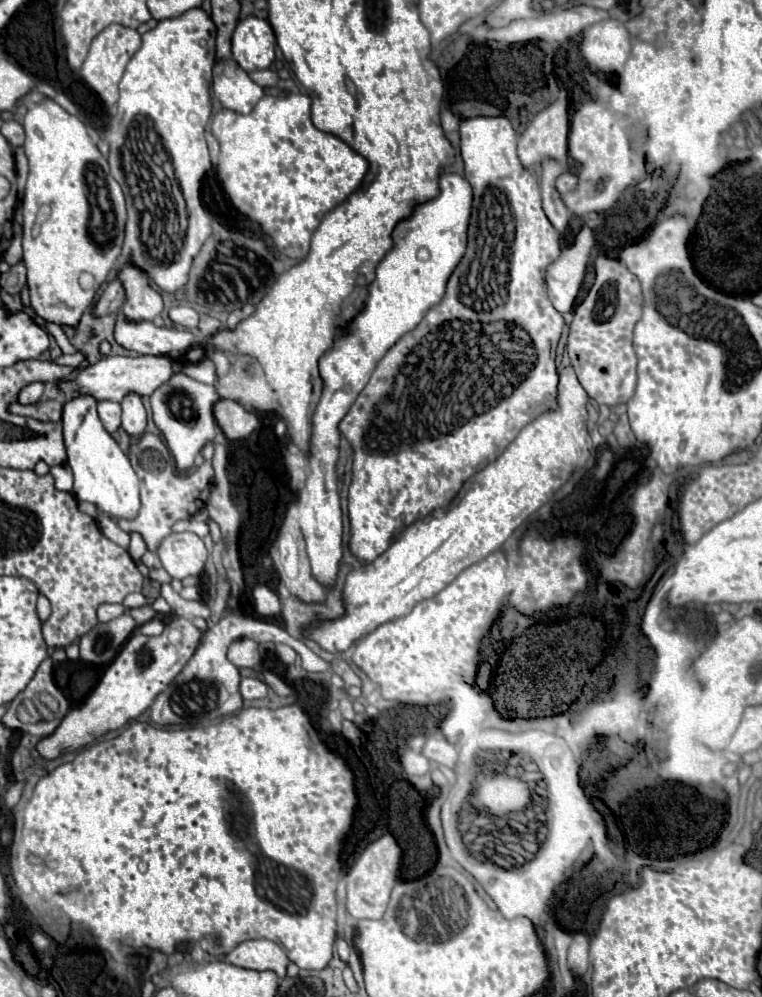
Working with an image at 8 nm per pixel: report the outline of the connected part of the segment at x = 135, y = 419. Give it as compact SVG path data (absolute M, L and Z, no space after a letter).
M136 393L126 395L122 401L122 429L130 437L140 437L146 431L146 409Z

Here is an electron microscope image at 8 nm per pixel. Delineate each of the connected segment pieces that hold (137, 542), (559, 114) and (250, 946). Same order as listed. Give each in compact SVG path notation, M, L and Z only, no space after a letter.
M132 533L130 537L132 537L132 541L130 541L130 555L138 561L138 559L142 557L142 553L146 551L146 547L144 547L144 539L140 539L140 535L136 535L136 533Z
M562 89L560 97L542 109L518 139L518 157L524 167L534 167L544 157L568 161L568 93Z
M268 939L242 941L224 957L224 961L244 969L256 969L256 971L270 969L278 973L278 977L286 975L286 965L288 965L288 957L284 949Z

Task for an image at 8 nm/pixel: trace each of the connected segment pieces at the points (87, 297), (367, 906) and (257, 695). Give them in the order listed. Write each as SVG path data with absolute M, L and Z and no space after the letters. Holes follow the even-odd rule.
M46 99L34 105L22 123L26 131L24 151L30 163L28 183L22 199L24 211L24 263L28 269L28 289L30 303L36 315L40 315L48 323L78 327L84 311L92 307L92 299L98 287L106 281L110 269L114 267L124 241L124 223L126 223L126 203L124 193L114 177L110 177L108 161L98 151L92 141L86 125L64 111L52 99ZM90 273L94 277L94 285L84 289L80 285L80 275Z
M384 833L382 837L378 837L366 847L366 851L358 857L354 867L350 869L348 885L346 885L346 893L348 893L346 907L354 919L380 919L384 915L392 887L398 879L400 863L402 863L402 849L398 847L396 839L390 833Z
M246 677L242 679L240 683L240 693L246 701L252 701L252 699L264 699L266 693L268 693L268 687L264 681L256 679L256 677Z

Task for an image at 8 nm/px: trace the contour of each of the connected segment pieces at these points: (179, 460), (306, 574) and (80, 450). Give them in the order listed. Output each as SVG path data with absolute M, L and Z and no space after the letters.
M174 375L162 387L158 387L152 397L152 413L154 423L162 431L170 453L176 459L176 469L186 471L194 465L194 457L200 453L204 443L212 441L216 435L216 419L212 413L214 403L220 399L216 387L200 383L188 375Z
M298 539L298 551L300 551L300 571L298 571L296 577L288 579L286 587L302 603L324 603L326 601L326 591L310 573L310 561L304 553L302 539Z
M80 395L76 399L68 399L62 409L64 445L68 451L68 465L74 471L72 491L78 501L90 501L102 513L114 515L116 519L134 519L140 509L138 477L128 463L126 453L100 423L96 405L96 399L92 399L90 395Z

